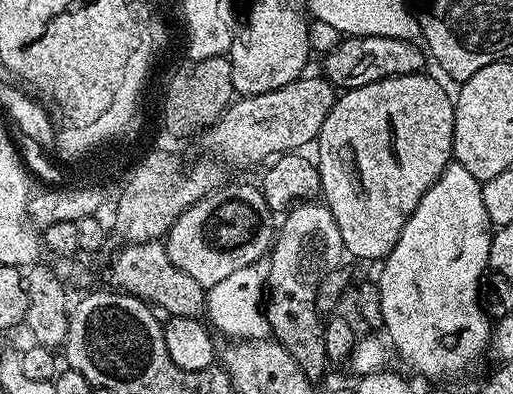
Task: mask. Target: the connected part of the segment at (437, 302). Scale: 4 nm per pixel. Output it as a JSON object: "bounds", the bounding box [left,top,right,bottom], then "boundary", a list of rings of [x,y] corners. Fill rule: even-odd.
{"bounds":[377,163,493,377],"boundary":[[[452,163],[437,183],[425,191],[413,215],[409,215],[397,243],[382,262],[383,270],[377,276],[382,301],[382,328],[387,329],[386,336],[394,352],[396,349],[417,372],[427,377],[455,373],[473,364],[483,352],[488,352],[493,325],[481,300],[481,286],[489,269],[487,260],[492,232],[481,182],[473,179],[465,167]]]}

